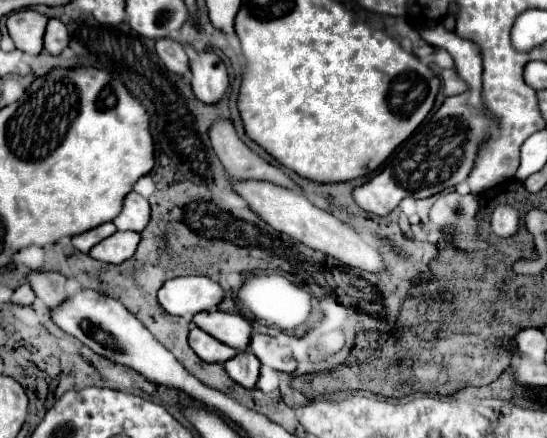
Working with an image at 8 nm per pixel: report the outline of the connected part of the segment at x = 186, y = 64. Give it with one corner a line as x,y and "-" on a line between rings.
158,39
156,53
170,73
176,73
180,77
186,77
190,73
190,59
178,41

